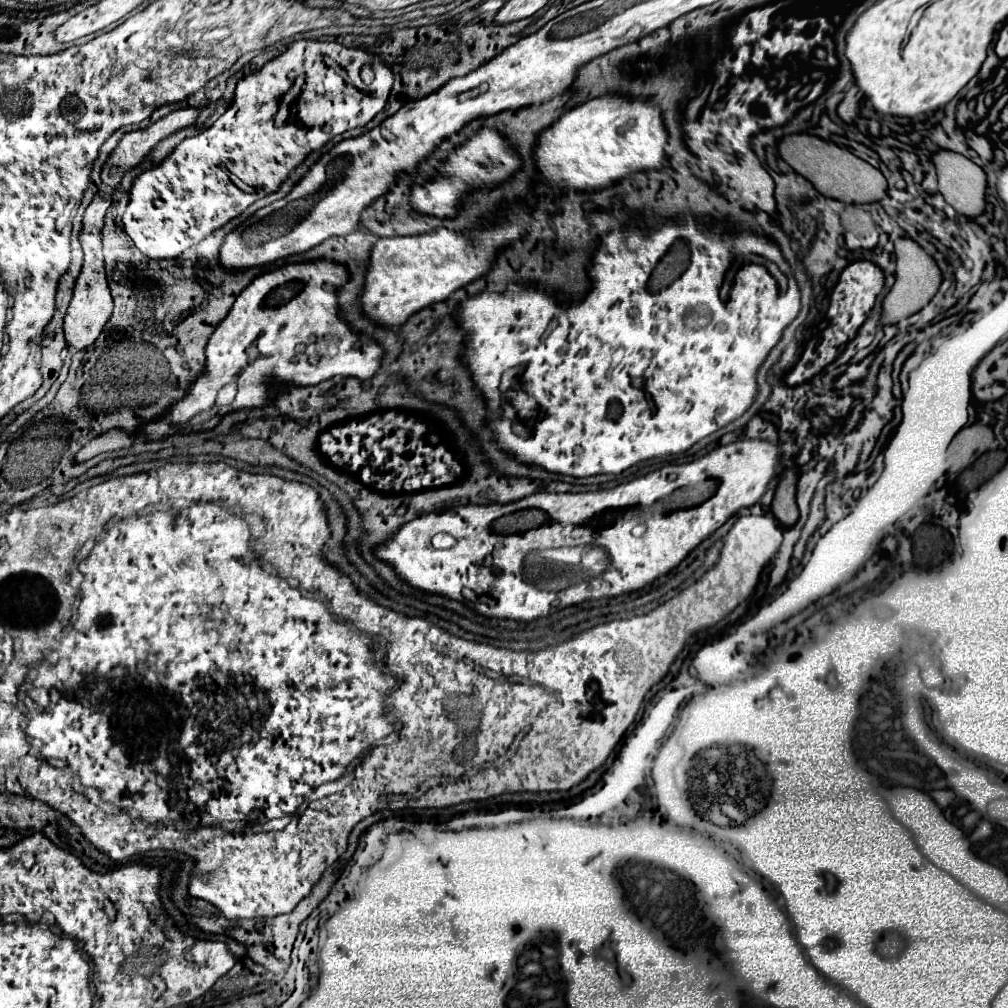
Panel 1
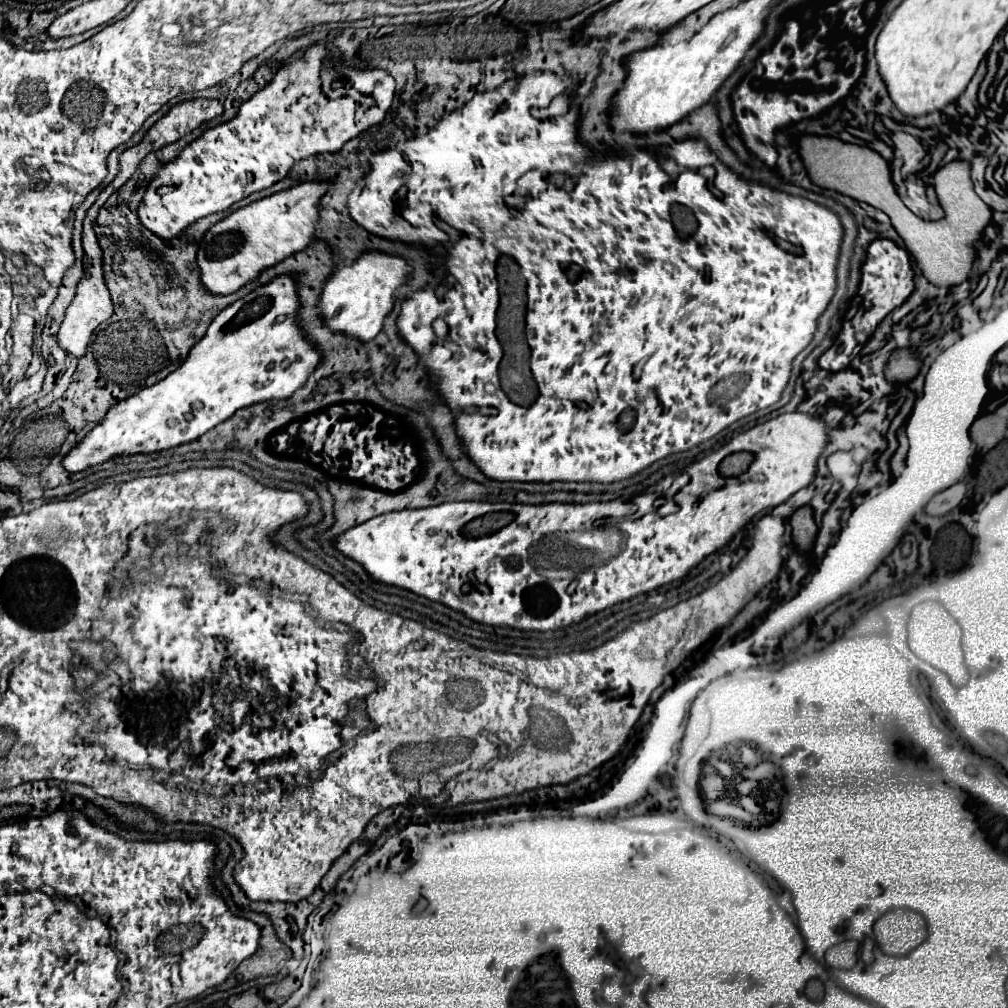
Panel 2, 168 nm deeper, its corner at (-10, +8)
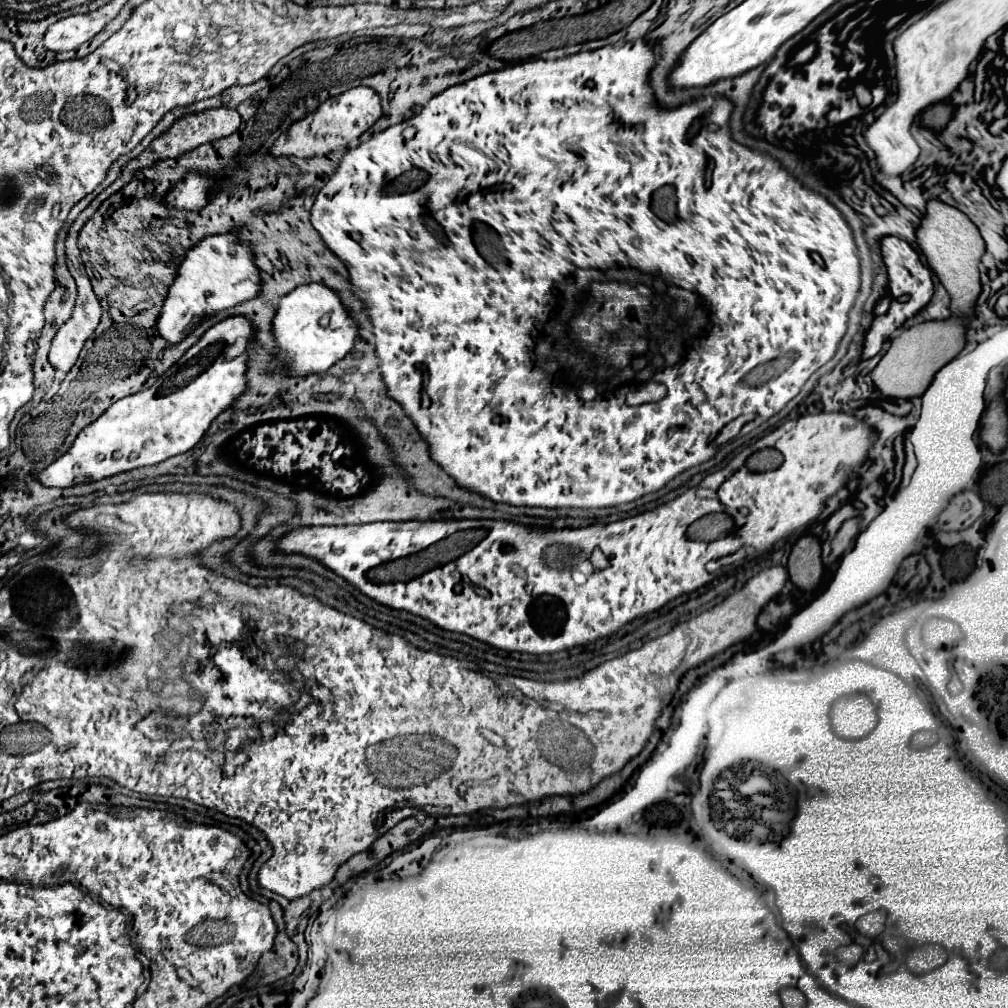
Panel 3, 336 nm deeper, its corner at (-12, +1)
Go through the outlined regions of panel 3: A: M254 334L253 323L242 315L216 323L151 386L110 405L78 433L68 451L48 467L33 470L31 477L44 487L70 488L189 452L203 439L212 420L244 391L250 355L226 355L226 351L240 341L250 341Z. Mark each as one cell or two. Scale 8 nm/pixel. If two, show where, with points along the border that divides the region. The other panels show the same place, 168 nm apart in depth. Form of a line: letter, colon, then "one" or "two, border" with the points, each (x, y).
A: one

